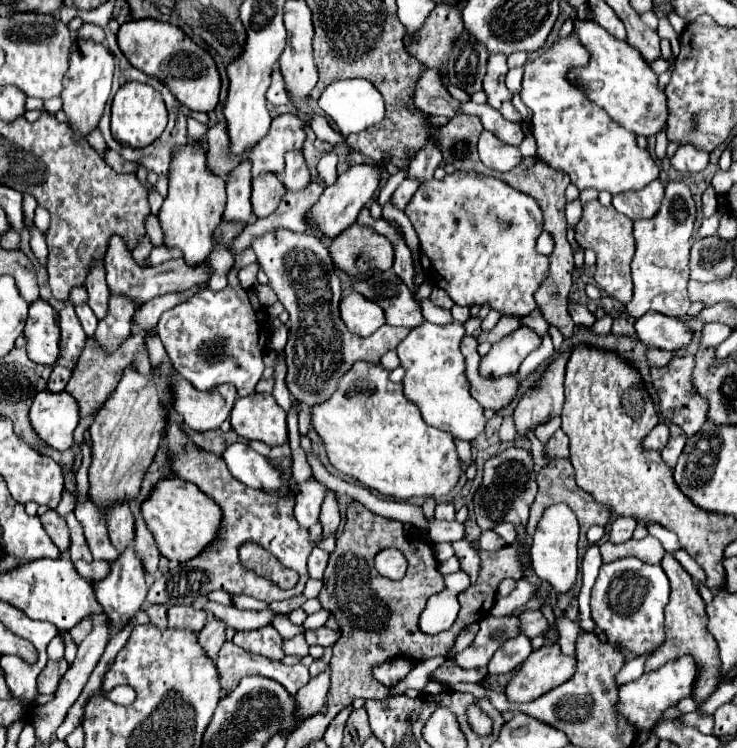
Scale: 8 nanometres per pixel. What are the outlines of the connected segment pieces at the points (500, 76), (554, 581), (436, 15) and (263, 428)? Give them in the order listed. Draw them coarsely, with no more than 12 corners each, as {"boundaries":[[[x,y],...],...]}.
{"boundaries":[[[490,54],[484,76],[488,104],[506,120],[520,122],[506,88],[504,54]],[[550,506],[532,544],[532,570],[556,594],[578,576],[578,520]],[[436,6],[406,52],[426,68],[446,66],[462,30],[460,8]],[[272,394],[238,398],[232,430],[270,448],[288,442]]]}

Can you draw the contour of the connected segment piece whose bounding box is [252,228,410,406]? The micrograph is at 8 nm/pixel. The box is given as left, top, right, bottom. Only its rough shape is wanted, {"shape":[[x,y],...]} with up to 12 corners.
{"shape":[[286,228],[252,240],[288,310],[286,386],[312,406],[354,360],[410,330],[368,338],[340,318],[328,244]]}

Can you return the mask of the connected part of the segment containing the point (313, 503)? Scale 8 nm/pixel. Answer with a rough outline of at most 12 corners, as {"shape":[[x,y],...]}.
{"shape":[[314,478],[296,486],[300,526],[318,522],[326,486]]}

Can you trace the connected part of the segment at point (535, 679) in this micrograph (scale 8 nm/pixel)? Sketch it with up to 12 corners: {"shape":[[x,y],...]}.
{"shape":[[556,642],[534,650],[506,686],[514,702],[532,702],[576,672]]}

